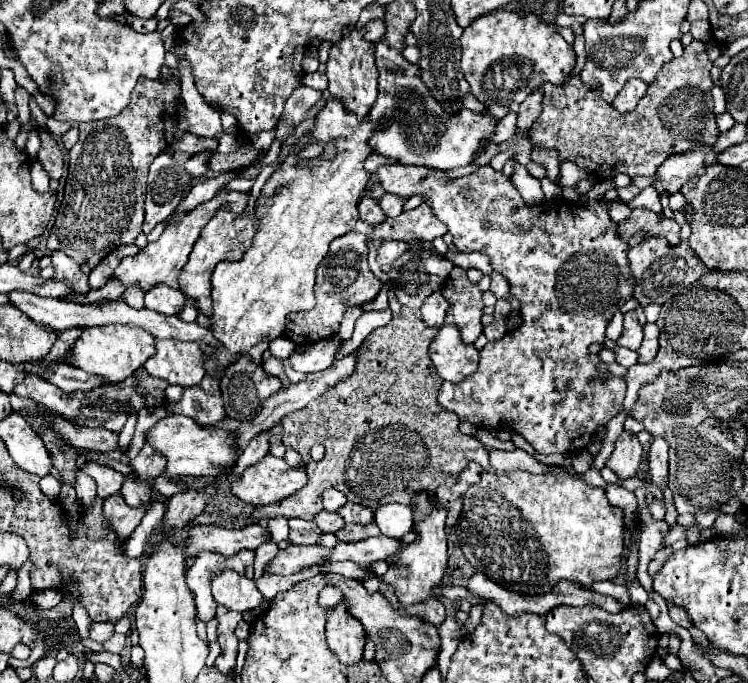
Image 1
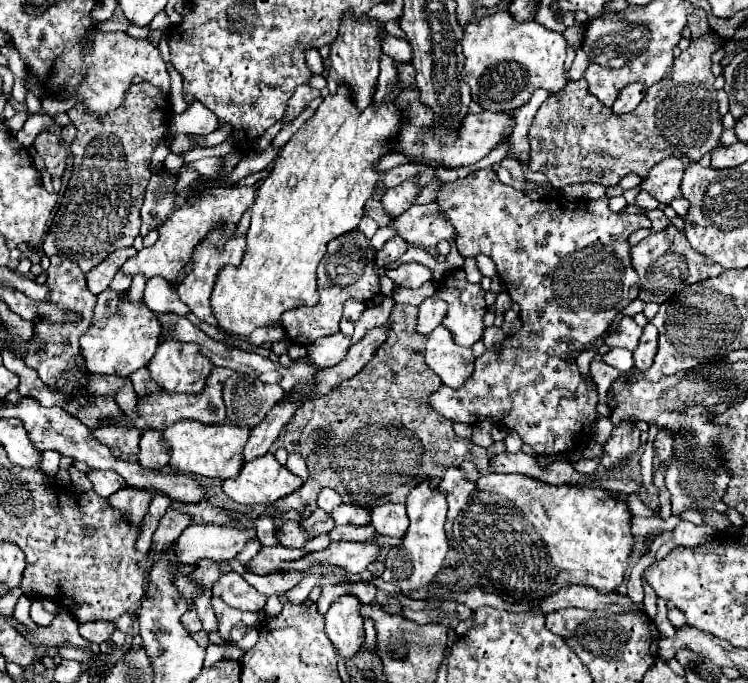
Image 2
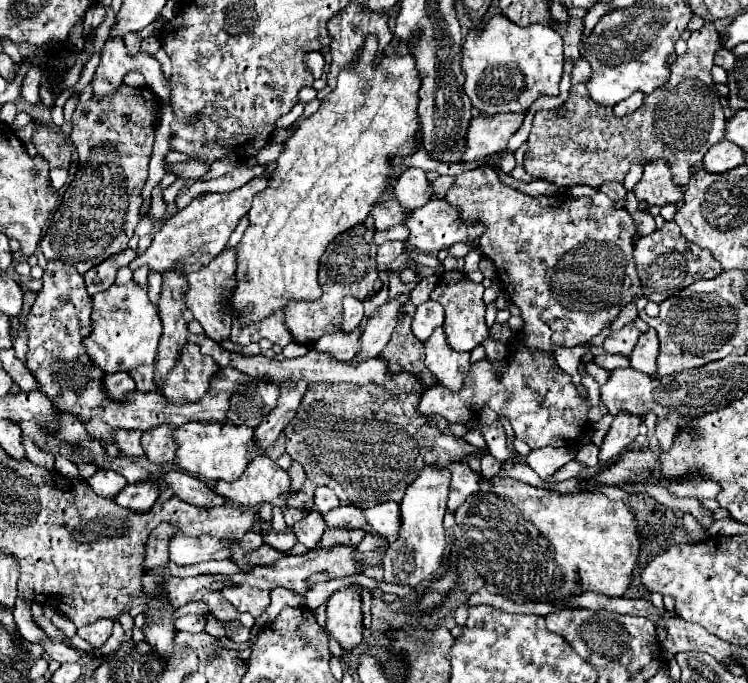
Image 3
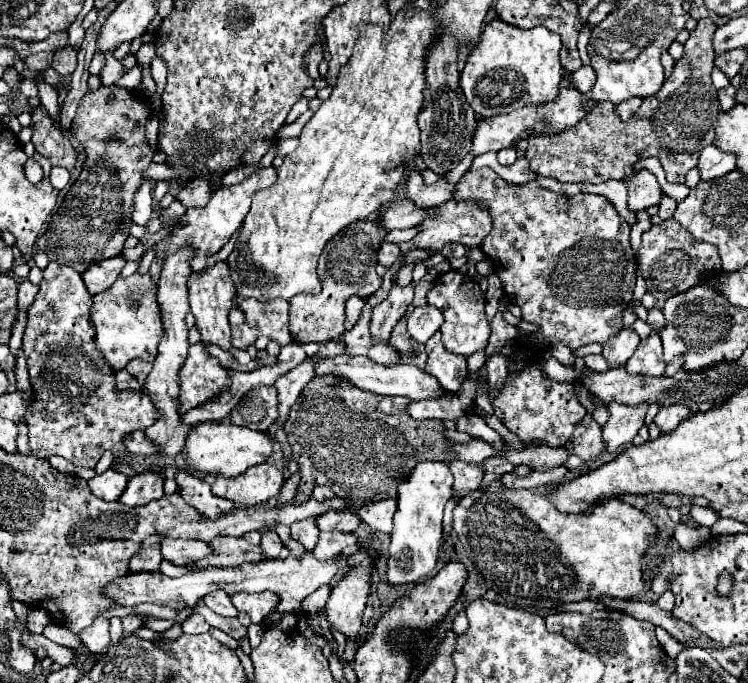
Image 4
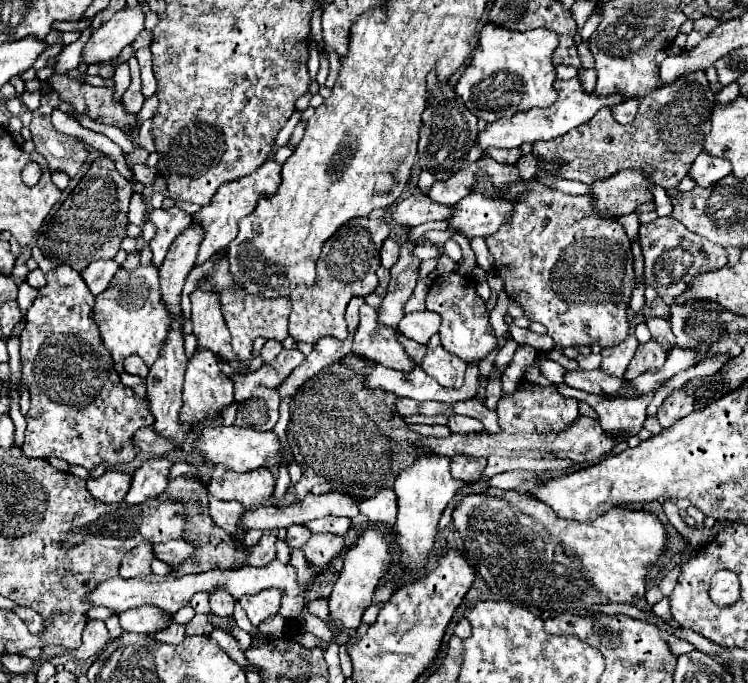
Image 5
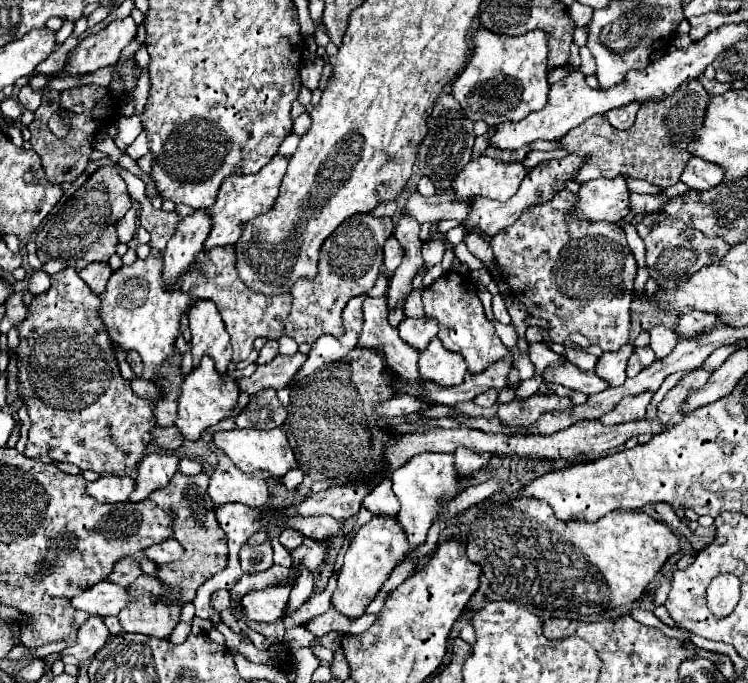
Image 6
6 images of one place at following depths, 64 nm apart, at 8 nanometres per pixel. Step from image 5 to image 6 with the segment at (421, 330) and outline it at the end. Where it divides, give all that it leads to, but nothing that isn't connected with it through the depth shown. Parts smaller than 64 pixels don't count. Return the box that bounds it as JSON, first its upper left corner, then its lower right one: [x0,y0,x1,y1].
[398,318,438,352]

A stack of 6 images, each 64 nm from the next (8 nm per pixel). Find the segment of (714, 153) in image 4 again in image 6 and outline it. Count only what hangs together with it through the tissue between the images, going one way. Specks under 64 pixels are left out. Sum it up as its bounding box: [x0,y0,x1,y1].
[680,158,724,192]

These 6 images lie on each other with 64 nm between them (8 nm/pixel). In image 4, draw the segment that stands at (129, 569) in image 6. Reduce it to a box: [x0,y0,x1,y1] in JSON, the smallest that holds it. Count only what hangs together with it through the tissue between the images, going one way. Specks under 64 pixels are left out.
[128,536,162,574]

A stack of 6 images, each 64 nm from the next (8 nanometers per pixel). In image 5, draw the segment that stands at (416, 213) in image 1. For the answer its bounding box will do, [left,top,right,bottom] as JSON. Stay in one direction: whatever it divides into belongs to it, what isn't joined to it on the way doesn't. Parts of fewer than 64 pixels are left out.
[450,192,512,240]

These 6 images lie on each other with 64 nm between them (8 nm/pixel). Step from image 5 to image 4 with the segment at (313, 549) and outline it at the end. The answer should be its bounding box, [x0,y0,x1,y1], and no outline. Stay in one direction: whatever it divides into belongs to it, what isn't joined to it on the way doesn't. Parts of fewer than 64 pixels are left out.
[312,532,356,560]

